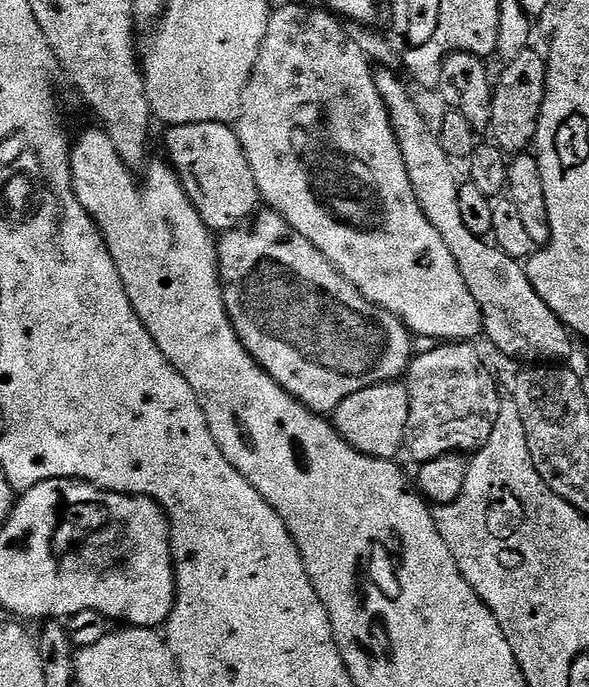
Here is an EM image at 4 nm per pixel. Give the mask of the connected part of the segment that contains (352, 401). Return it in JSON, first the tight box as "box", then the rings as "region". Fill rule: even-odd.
{"box":[334,383,412,461],"region":[[[403,383],[375,384],[366,390],[358,390],[358,394],[350,394],[350,398],[343,400],[336,407],[334,423],[340,437],[351,448],[379,460],[395,461],[396,455],[400,451],[403,453],[406,448],[411,405],[412,399]]]}

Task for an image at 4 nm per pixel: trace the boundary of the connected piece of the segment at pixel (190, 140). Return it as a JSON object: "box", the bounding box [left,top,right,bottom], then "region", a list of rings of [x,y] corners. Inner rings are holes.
{"box":[164,124,262,234],"region":[[[177,124],[169,127],[167,132],[168,137],[164,140],[168,147],[167,159],[179,178],[184,193],[209,230],[216,234],[231,232],[233,228],[241,227],[257,215],[262,204],[258,182],[246,158],[239,131],[232,124]]]}

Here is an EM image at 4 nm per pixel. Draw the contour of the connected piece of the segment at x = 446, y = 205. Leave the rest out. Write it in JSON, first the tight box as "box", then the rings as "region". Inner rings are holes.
{"box":[377,78,573,362],"region":[[[383,78],[377,79],[378,94],[384,99],[392,129],[396,135],[404,161],[410,174],[416,197],[422,206],[426,218],[448,246],[450,252],[462,270],[462,276],[484,314],[483,331],[496,343],[500,352],[508,356],[517,356],[528,362],[564,362],[572,352],[573,333],[565,328],[564,323],[552,313],[550,306],[542,300],[536,290],[525,265],[517,257],[507,256],[487,239],[471,233],[463,222],[460,209],[461,181],[456,181],[454,161],[448,156],[435,127],[428,125],[422,109],[416,105],[408,88],[400,84],[391,88]]]}

